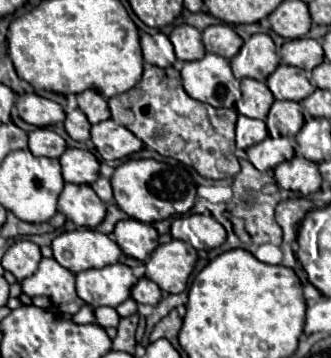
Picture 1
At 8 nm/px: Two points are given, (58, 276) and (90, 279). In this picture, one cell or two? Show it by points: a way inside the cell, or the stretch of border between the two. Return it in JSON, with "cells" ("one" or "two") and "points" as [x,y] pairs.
{"cells":"two","points":[[76,275],[76,291],[77,294],[86,302],[86,305]]}

